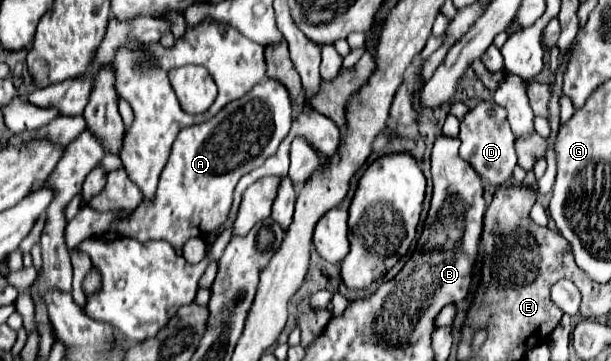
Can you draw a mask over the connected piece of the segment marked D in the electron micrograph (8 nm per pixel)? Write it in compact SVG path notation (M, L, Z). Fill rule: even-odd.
M478 102L460 122L460 154L466 162L472 164L472 168L490 184L500 186L510 180L510 174L516 166L516 152L514 152L514 134L510 130L510 124L506 120L506 110L502 106L488 102Z

